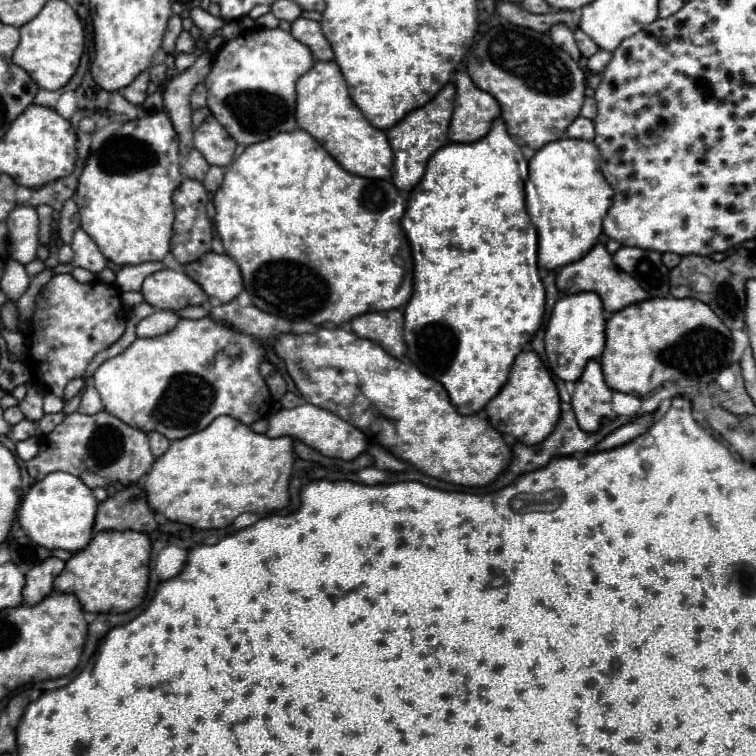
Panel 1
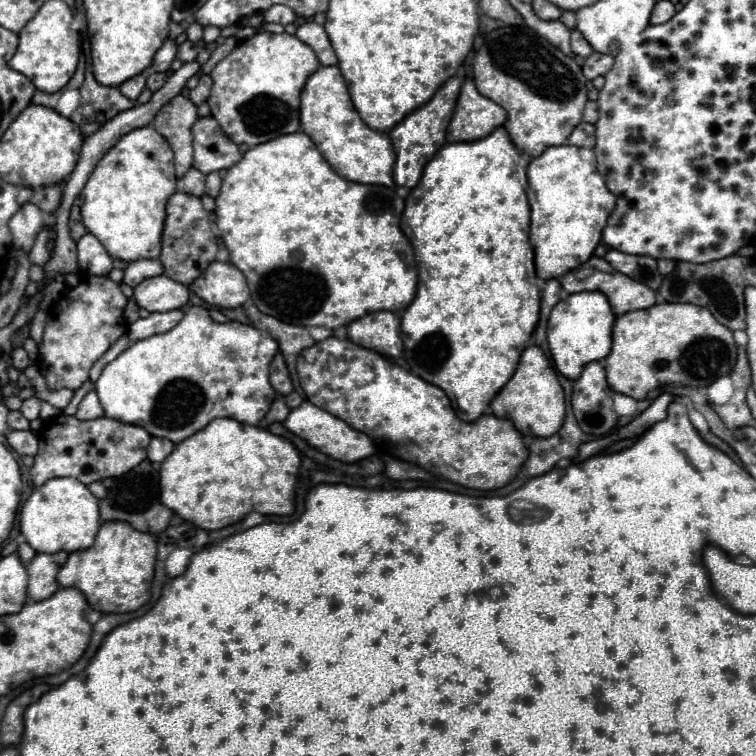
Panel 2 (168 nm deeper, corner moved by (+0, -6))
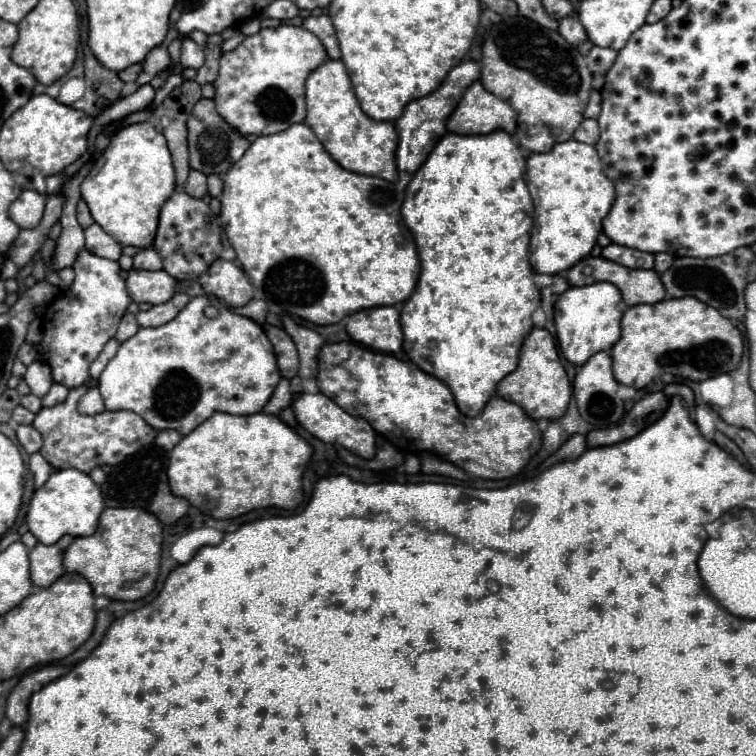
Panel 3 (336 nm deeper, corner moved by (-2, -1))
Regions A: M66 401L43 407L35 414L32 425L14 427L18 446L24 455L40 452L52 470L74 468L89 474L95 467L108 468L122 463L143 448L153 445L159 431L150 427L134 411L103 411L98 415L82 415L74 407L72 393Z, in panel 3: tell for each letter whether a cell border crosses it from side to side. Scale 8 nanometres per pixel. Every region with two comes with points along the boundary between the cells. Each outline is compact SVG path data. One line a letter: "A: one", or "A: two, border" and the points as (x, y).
A: two, border (32, 424), (42, 439), (39, 451)

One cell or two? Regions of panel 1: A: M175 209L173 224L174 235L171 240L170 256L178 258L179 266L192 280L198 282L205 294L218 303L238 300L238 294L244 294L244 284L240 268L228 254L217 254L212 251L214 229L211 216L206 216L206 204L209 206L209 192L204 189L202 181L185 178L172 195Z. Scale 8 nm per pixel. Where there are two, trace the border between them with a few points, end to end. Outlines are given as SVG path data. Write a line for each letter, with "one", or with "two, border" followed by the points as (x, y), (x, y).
A: two, border (211, 251), (206, 251), (197, 258), (187, 261), (180, 266)

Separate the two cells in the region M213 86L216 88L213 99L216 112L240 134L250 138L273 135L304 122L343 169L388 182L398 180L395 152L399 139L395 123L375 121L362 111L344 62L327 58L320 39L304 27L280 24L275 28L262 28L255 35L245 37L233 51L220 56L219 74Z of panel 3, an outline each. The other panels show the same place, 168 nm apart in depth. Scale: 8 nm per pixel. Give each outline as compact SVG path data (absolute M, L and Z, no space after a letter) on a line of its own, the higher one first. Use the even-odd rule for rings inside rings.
M280 24L275 28L262 28L255 35L245 37L233 51L220 56L218 78L213 83L216 88L213 99L216 112L240 134L250 138L286 131L291 125L305 120L306 78L324 61L327 61L327 53L320 39L304 27Z
M327 58L308 75L305 102L307 114L303 122L316 134L316 138L338 165L352 173L379 177L393 183L398 180L395 152L399 139L395 123L375 121L362 111L342 60Z

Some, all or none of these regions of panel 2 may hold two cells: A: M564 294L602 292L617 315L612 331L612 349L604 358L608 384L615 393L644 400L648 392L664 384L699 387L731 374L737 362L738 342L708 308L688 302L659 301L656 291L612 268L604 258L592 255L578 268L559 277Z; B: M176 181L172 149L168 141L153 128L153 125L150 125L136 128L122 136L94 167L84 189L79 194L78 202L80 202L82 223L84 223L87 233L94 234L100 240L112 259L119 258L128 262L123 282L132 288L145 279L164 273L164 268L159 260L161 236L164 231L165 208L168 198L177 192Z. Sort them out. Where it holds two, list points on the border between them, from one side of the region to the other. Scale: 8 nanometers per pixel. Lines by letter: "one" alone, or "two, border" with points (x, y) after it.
A: two, border (658, 302), (649, 307), (628, 311), (617, 316)
B: two, border (158, 259), (141, 258), (134, 259), (128, 263)

